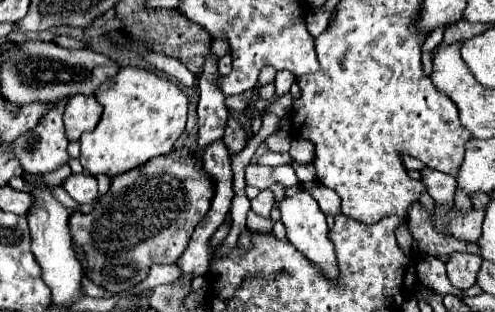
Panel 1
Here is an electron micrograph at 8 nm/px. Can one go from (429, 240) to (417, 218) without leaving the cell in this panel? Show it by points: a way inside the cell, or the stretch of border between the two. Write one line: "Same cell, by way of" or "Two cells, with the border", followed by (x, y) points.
Same cell, by way of (430, 234)

